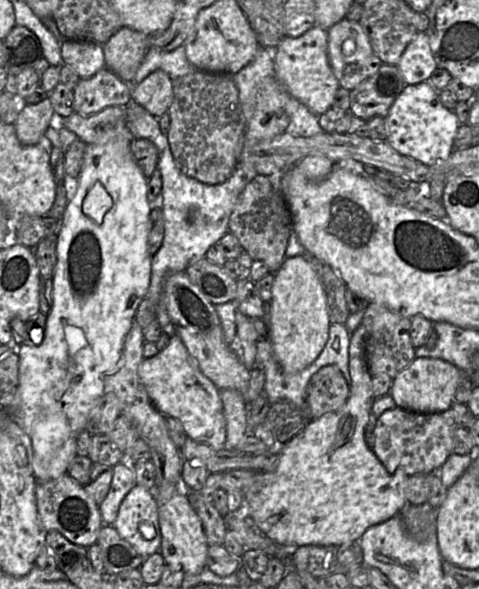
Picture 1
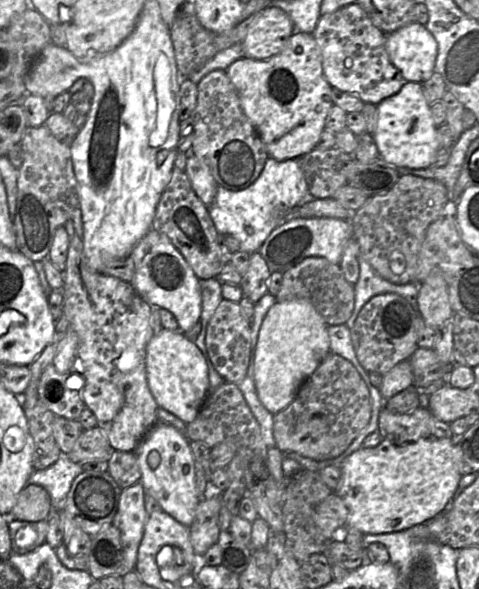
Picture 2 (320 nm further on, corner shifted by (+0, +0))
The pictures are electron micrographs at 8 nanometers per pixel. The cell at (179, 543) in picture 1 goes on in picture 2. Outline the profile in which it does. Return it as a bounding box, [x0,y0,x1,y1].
[134,423,200,527]

